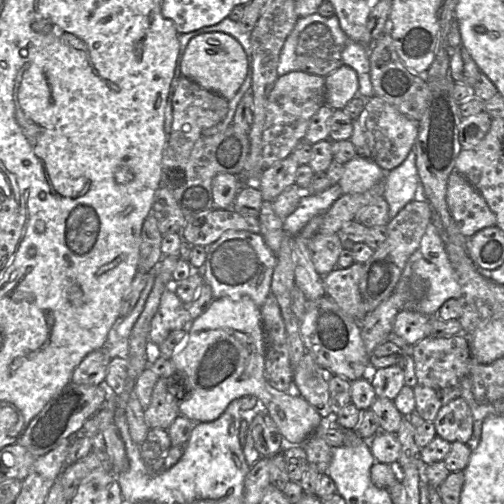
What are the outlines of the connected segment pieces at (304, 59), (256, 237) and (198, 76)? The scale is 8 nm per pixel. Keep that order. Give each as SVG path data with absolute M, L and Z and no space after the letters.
M312 22L298 37L296 57L299 70L326 77L343 65L343 49L335 43L326 25Z
M227 230L218 240L205 247L206 260L201 273L211 288L214 299L228 297L239 301L248 296L261 307L271 294L271 280L277 257L266 245L262 235L245 230Z
M222 32L202 33L191 38L180 64L182 77L219 94L228 101L234 97L243 84L247 68L247 56L242 45L231 35Z

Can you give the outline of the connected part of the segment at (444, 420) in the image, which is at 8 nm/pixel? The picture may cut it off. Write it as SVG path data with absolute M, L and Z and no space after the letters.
M461 396L442 406L432 423L437 436L449 443L466 444L473 435L472 413Z

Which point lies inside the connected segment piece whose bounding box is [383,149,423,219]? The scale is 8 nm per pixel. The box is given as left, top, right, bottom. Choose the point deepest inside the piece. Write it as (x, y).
(402, 185)

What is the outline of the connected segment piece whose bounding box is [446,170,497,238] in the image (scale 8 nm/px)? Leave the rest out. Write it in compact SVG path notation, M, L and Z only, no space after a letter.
M456 170L448 178L446 201L456 225L467 238L496 225L496 215L483 196Z

